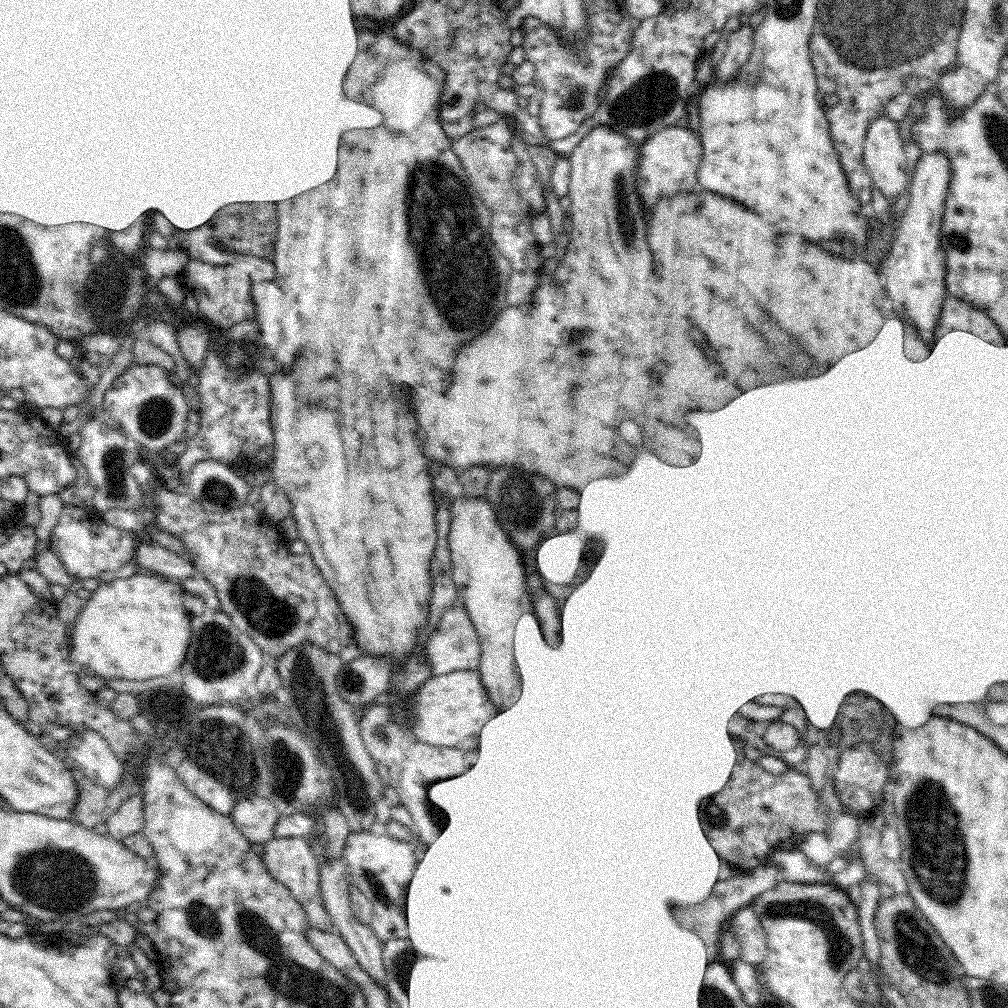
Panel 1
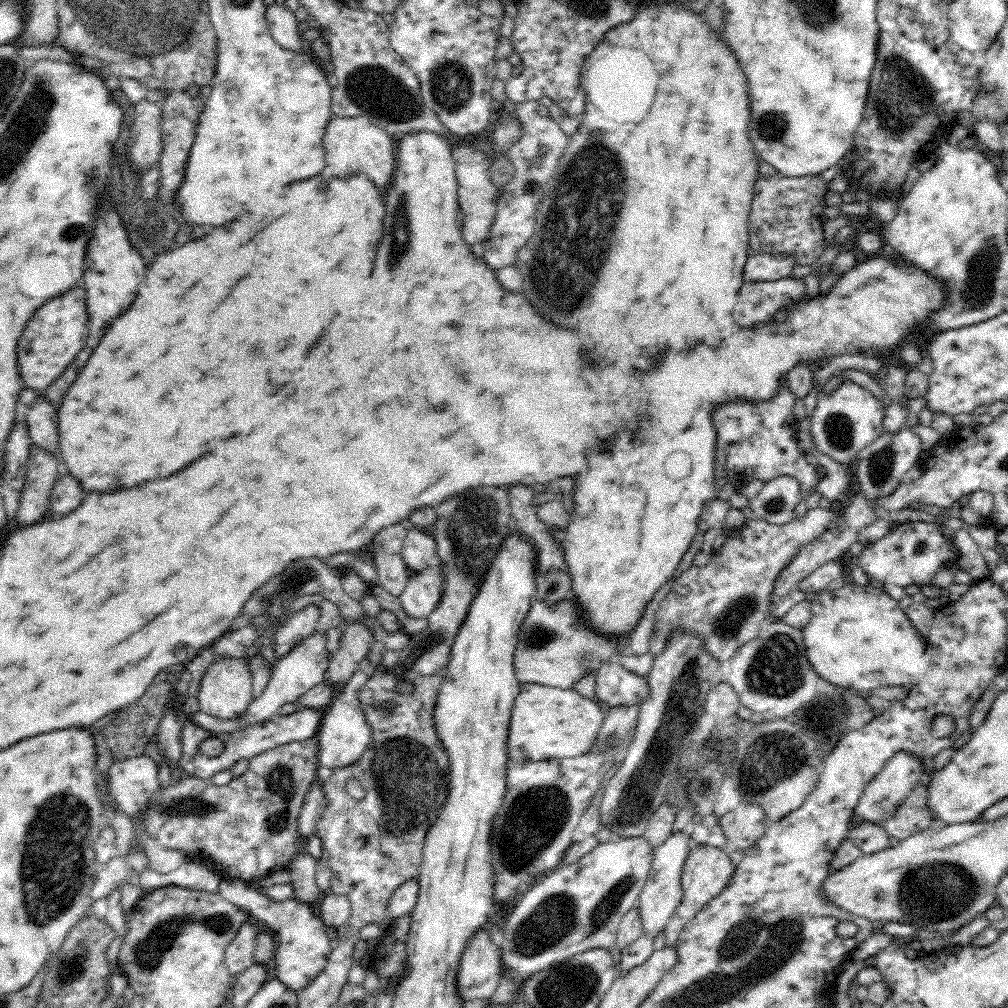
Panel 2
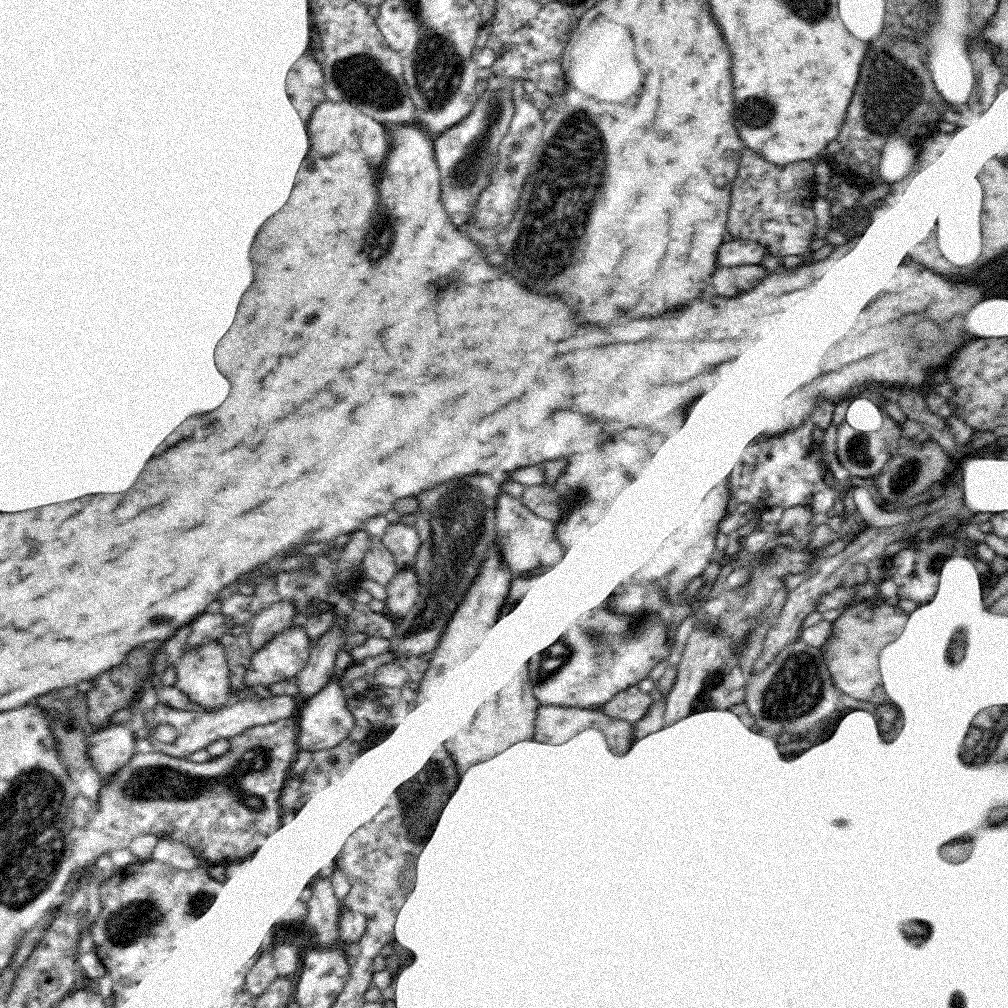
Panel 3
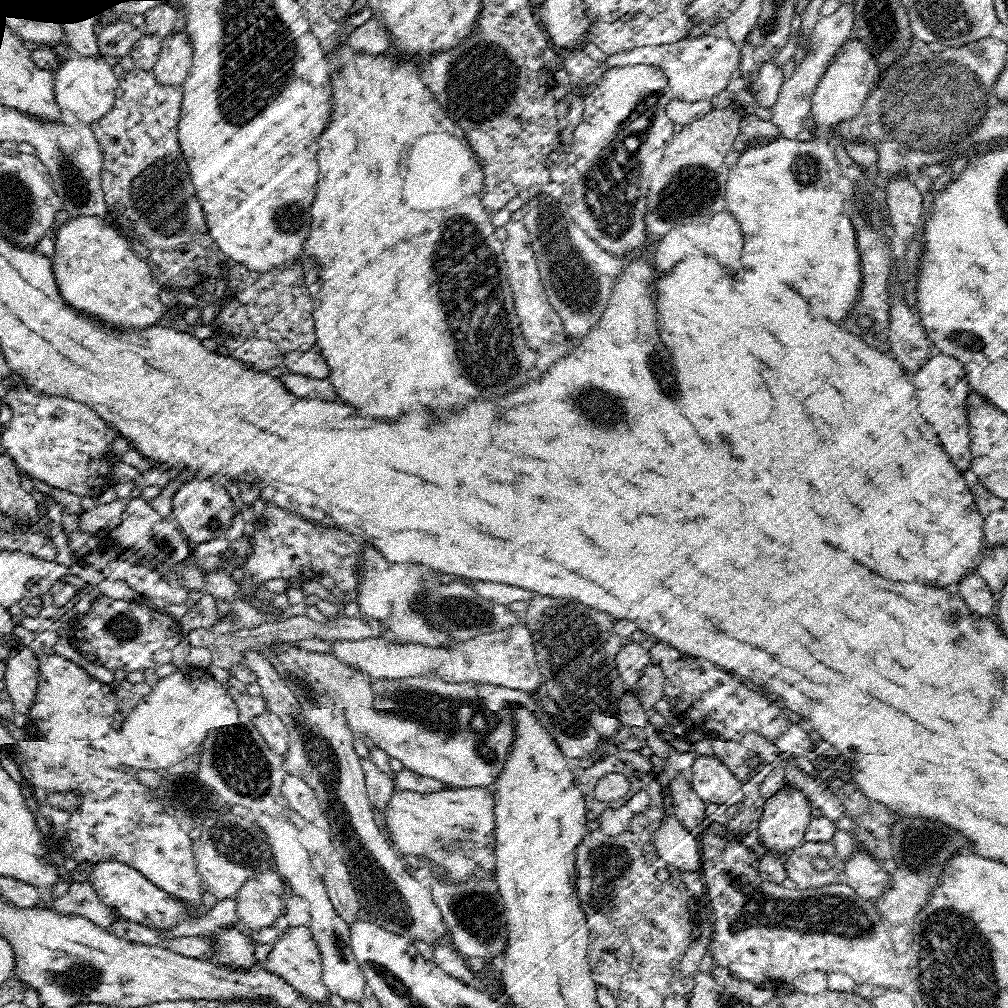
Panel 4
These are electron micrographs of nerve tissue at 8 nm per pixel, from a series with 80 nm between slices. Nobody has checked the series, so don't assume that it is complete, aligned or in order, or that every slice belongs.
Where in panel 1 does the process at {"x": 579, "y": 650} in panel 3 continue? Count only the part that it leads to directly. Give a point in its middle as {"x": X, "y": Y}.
{"x": 455, "y": 645}

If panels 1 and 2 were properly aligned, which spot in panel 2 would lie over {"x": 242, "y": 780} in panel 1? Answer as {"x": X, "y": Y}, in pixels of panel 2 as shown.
{"x": 749, "y": 790}

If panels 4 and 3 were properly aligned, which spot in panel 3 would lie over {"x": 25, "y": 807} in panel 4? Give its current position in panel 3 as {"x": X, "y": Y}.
{"x": 1006, "y": 744}

